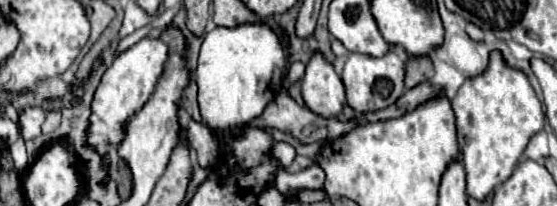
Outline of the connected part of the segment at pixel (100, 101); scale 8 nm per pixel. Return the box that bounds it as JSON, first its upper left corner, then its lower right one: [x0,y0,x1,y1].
[88,37,168,153]

